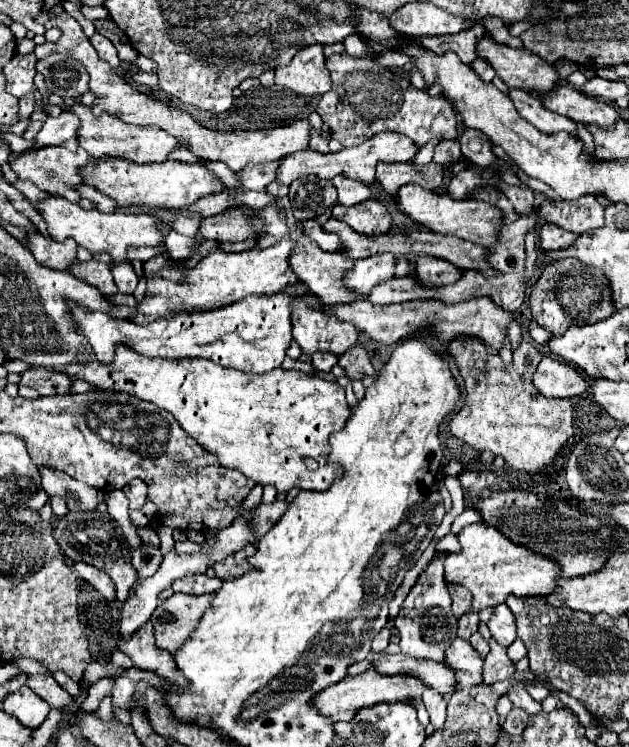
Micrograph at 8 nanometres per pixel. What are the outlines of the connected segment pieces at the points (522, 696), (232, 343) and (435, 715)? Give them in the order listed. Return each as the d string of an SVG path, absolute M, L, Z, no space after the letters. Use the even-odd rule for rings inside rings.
M514 688L514 692L510 692L508 698L512 700L512 704L514 704L516 708L526 710L528 714L540 714L540 712L542 712L542 704L536 702L536 700L526 692L526 688Z
M284 294L250 296L210 312L182 310L172 318L158 318L146 326L130 324L128 320L120 320L102 312L90 312L72 300L66 300L66 304L74 324L82 330L86 342L92 346L98 362L102 364L110 364L114 350L122 344L146 358L206 358L226 368L264 374L280 368L292 342L290 298Z
M428 688L424 690L422 694L422 702L426 704L428 712L430 712L430 722L434 728L440 728L446 720L446 704L448 704L448 698L442 696L440 692L434 692L434 688Z

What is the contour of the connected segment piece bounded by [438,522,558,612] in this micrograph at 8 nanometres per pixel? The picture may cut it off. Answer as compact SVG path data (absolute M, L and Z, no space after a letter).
M482 522L466 526L460 534L460 552L458 554L438 554L444 558L444 580L450 584L466 586L472 592L470 610L480 612L484 608L502 604L508 596L528 598L528 596L548 596L558 578L558 568L552 560L538 558L528 548L510 544L496 528L490 528Z

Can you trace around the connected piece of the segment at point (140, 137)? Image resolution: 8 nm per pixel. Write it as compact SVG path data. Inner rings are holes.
M72 104L68 106L70 112L74 112L80 120L80 128L76 130L78 144L90 152L96 160L102 158L124 158L136 164L150 164L150 162L162 162L168 158L172 150L178 148L178 142L172 136L166 136L160 128L134 128L130 124L122 124L120 120L114 120L114 116L102 116L102 120L94 120L94 114L88 106Z

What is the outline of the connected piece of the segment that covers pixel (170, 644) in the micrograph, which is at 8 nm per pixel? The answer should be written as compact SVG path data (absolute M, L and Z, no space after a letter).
M174 594L172 598L158 604L152 624L156 628L156 648L174 654L186 636L194 632L202 612L210 606L212 596L186 596Z

